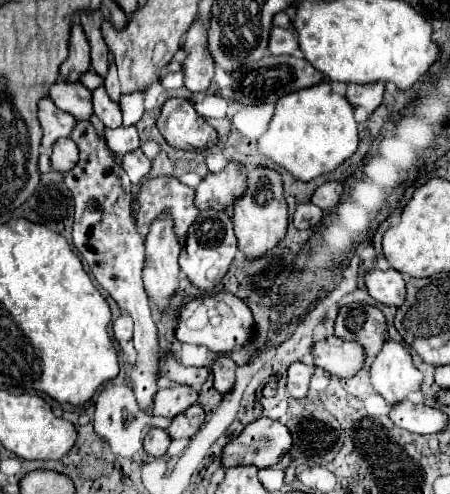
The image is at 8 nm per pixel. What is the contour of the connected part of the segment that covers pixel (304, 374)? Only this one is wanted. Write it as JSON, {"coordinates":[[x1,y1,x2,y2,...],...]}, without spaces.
{"coordinates":[[293,362,287,370,287,392,293,398,303,398,309,388,309,378,313,376,315,366,307,366,301,362]]}

